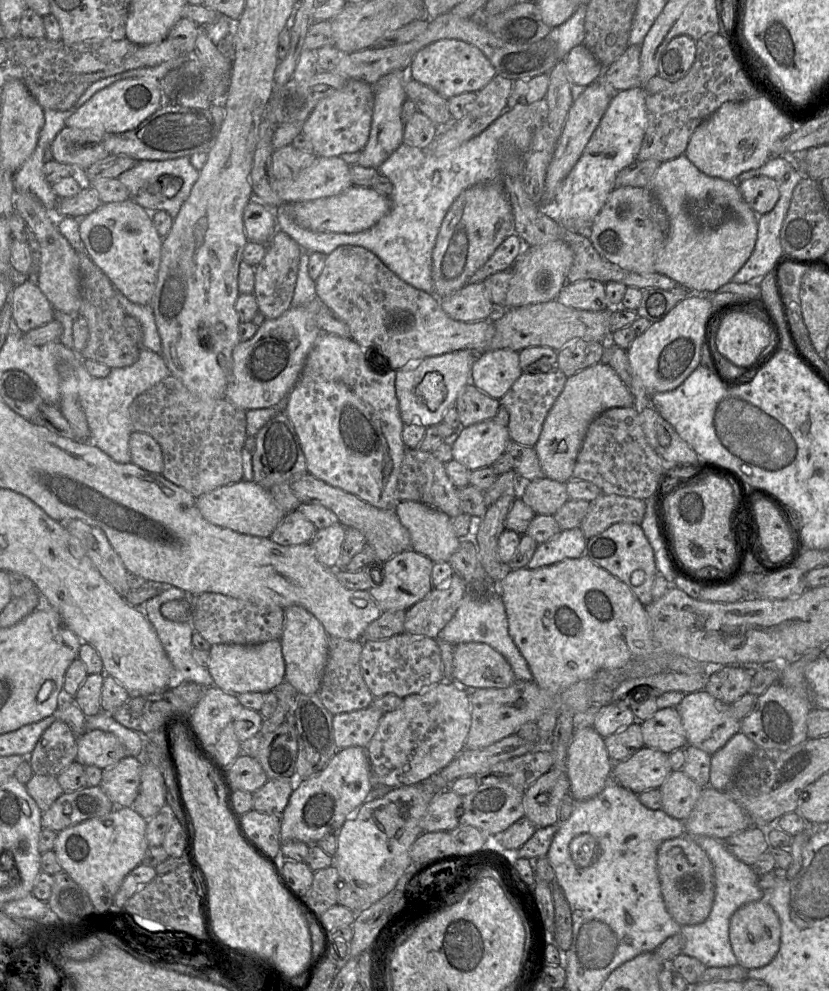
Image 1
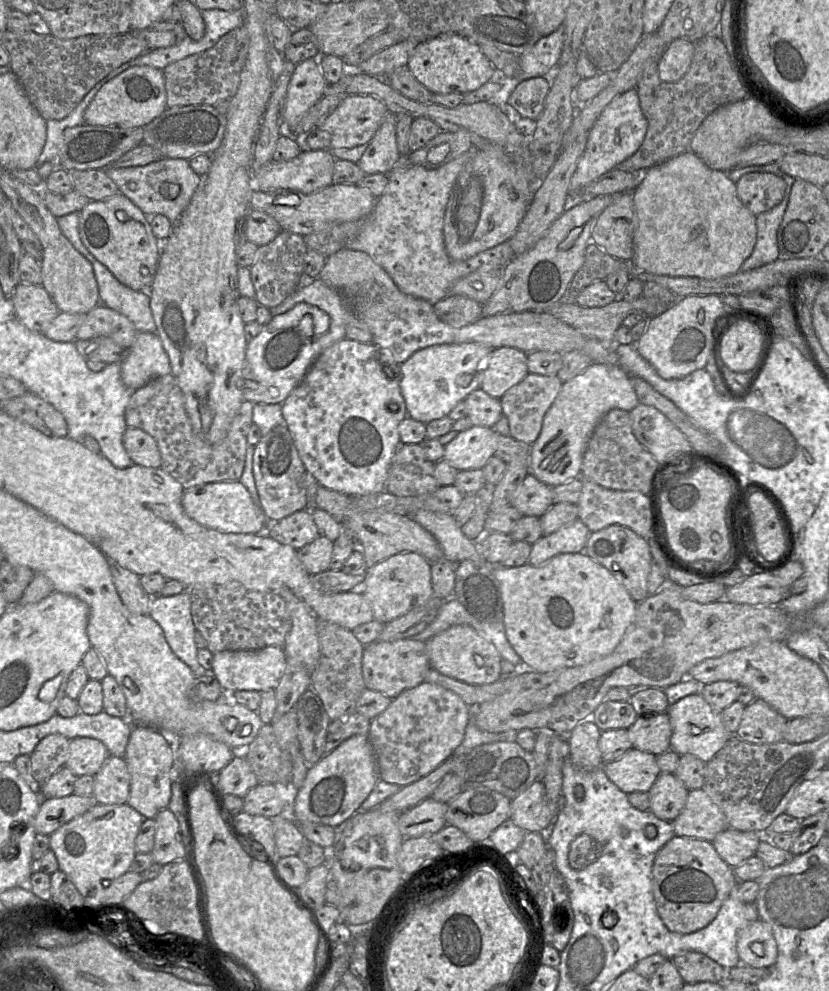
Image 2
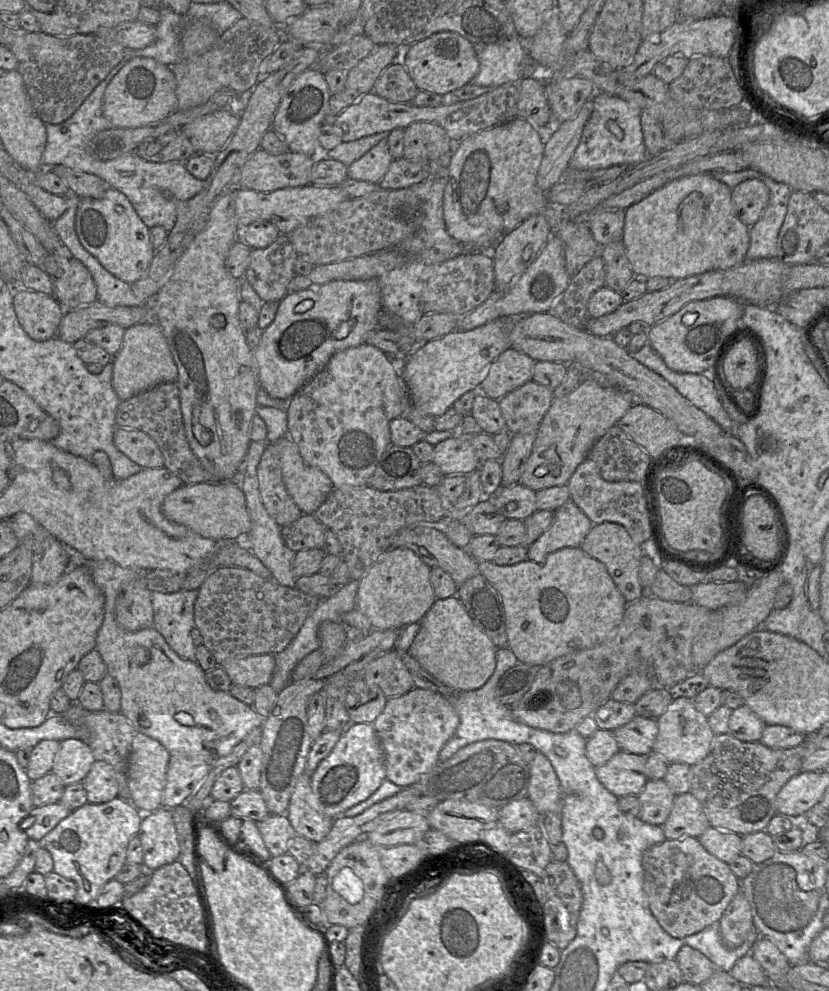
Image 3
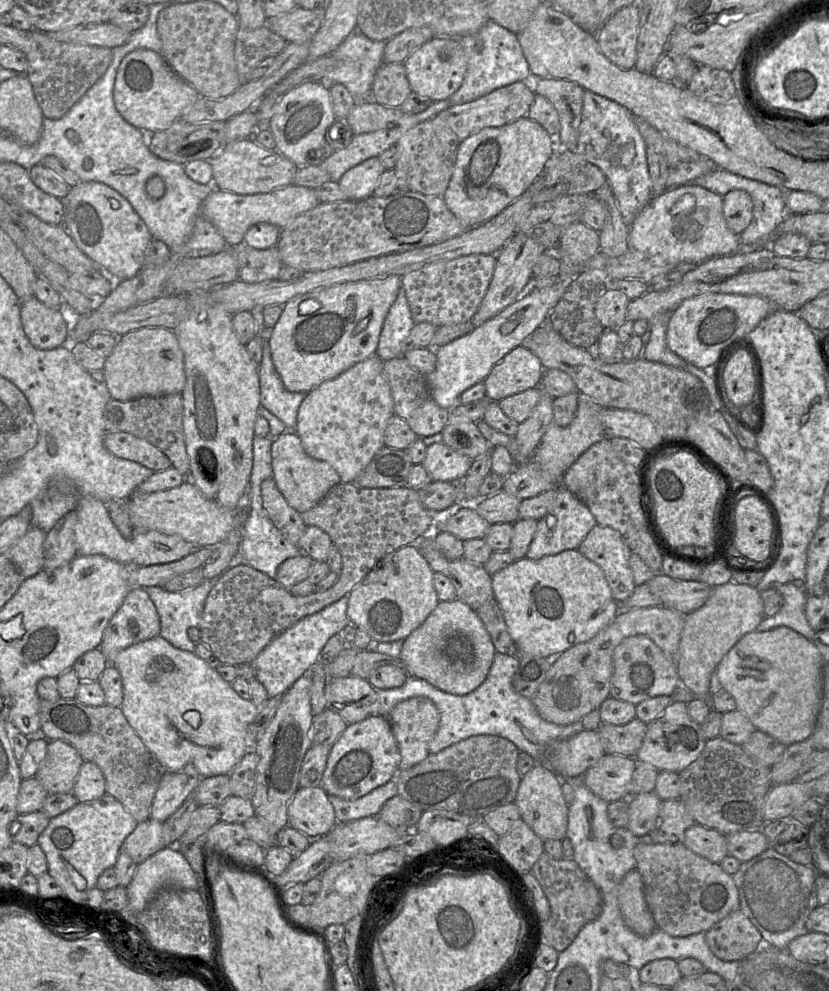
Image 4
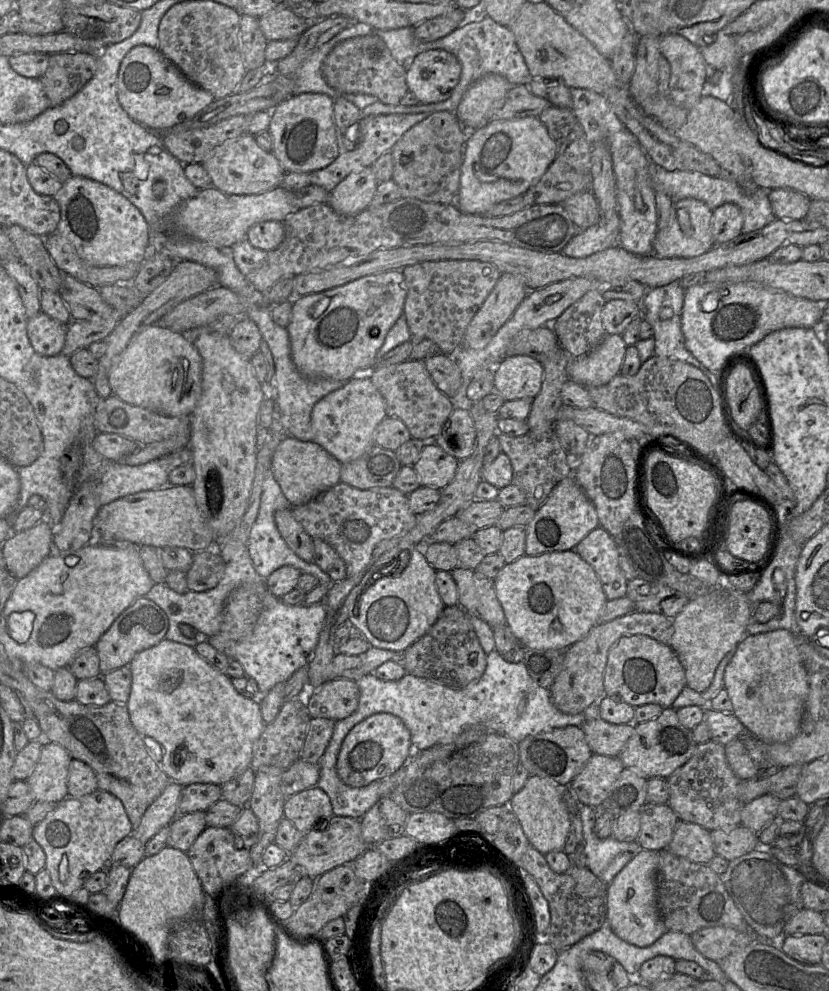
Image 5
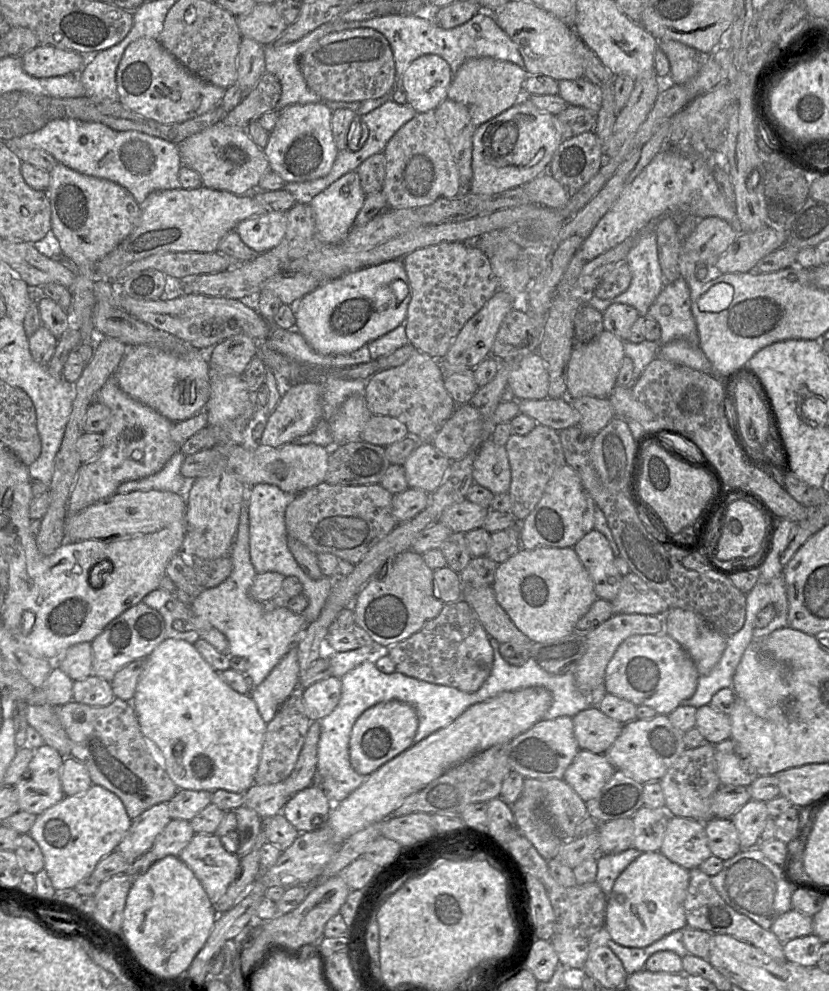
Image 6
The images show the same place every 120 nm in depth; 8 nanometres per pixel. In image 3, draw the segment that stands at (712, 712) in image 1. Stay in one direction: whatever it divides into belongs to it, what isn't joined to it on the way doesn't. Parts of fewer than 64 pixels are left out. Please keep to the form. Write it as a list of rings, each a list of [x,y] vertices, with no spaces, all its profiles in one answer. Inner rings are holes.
[[[678,697],[673,699],[664,713],[657,719],[658,735],[653,745],[653,753],[663,756],[669,763],[683,763],[694,766],[708,754],[715,734],[708,718],[698,711],[693,699]]]

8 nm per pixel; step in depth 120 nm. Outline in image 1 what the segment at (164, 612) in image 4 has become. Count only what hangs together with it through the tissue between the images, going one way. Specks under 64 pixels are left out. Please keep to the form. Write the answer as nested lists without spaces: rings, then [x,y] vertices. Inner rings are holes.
[[[168,586],[167,588],[162,589],[156,596],[143,603],[144,608],[142,608],[140,612],[143,613],[152,624],[171,664],[173,665],[177,679],[191,681],[208,688],[214,685],[214,680],[209,669],[200,666],[192,656],[192,637],[195,632],[192,623],[190,621],[174,622],[165,618],[161,613],[161,607],[163,604],[172,600],[185,599],[187,597],[189,597],[189,595],[187,595],[182,589]]]

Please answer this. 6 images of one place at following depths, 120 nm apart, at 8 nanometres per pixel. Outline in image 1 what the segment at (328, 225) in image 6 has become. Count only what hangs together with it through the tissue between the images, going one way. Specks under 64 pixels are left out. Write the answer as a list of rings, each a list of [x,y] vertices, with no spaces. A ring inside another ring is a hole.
[[[399,70],[382,76],[374,86],[374,108],[369,140],[361,152],[359,165],[378,169],[403,143],[404,123],[401,119],[406,92],[407,71]]]

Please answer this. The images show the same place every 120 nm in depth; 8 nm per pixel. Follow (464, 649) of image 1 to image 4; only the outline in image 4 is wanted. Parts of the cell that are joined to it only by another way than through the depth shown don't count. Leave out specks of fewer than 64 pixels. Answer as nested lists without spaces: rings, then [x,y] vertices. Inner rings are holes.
[[[456,598],[438,603],[421,626],[403,641],[399,657],[408,676],[424,679],[440,690],[454,695],[466,695],[485,681],[495,653],[491,636],[476,611]],[[458,635],[467,639],[471,646],[472,659],[466,663],[453,661],[445,654],[448,640]]]

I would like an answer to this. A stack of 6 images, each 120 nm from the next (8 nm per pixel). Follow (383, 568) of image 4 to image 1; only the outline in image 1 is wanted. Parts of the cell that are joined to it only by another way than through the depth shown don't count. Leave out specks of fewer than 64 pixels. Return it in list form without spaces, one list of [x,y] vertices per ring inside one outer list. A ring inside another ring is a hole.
[[[413,549],[404,551],[384,563],[382,583],[369,590],[382,612],[407,610],[422,600],[432,589],[431,574],[434,562]]]

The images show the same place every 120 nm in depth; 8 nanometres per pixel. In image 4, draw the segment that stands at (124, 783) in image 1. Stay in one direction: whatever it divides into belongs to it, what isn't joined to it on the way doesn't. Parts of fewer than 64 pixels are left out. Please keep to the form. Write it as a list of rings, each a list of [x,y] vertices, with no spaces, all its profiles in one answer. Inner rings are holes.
[[[84,761],[71,791],[78,802],[99,799],[105,791],[105,777],[94,762]]]

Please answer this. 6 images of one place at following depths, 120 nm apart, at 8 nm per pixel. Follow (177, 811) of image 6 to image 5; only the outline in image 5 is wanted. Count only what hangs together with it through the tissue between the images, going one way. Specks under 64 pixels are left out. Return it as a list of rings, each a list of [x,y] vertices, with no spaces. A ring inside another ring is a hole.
[[[208,783],[190,784],[182,789],[178,813],[207,811],[220,799],[222,799],[222,786]]]

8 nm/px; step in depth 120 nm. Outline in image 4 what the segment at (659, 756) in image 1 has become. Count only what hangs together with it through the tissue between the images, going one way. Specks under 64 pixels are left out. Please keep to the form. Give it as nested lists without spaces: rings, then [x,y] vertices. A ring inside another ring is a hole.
[[[605,754],[583,774],[582,781],[607,803],[629,799],[629,784],[637,763],[634,757]]]

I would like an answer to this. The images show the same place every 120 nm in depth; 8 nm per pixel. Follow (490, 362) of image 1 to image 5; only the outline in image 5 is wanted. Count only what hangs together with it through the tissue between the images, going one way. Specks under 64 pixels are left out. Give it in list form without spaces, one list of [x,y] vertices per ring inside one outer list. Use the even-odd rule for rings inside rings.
[[[527,355],[505,357],[494,369],[494,390],[504,401],[534,399],[541,390],[544,367]]]

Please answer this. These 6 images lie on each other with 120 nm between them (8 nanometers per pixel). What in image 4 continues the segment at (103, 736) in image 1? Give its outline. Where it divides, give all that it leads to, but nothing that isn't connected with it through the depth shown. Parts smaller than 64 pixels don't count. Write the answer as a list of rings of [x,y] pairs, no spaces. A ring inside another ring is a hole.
[[[52,740],[34,777],[49,794],[70,793],[83,763],[84,759],[72,745]]]

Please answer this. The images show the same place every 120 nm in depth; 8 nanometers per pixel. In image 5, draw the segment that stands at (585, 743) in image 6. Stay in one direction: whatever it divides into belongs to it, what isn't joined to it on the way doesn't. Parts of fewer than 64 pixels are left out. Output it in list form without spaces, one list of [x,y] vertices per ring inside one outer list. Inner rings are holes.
[[[602,718],[585,720],[581,726],[593,754],[619,757],[637,723],[613,724]]]

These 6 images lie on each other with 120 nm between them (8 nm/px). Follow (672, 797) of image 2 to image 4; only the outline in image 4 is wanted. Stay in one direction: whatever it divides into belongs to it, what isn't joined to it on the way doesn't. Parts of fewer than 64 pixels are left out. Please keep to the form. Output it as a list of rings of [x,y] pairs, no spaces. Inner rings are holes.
[[[654,792],[637,794],[629,799],[628,829],[636,836],[649,834],[658,824],[662,799]]]

